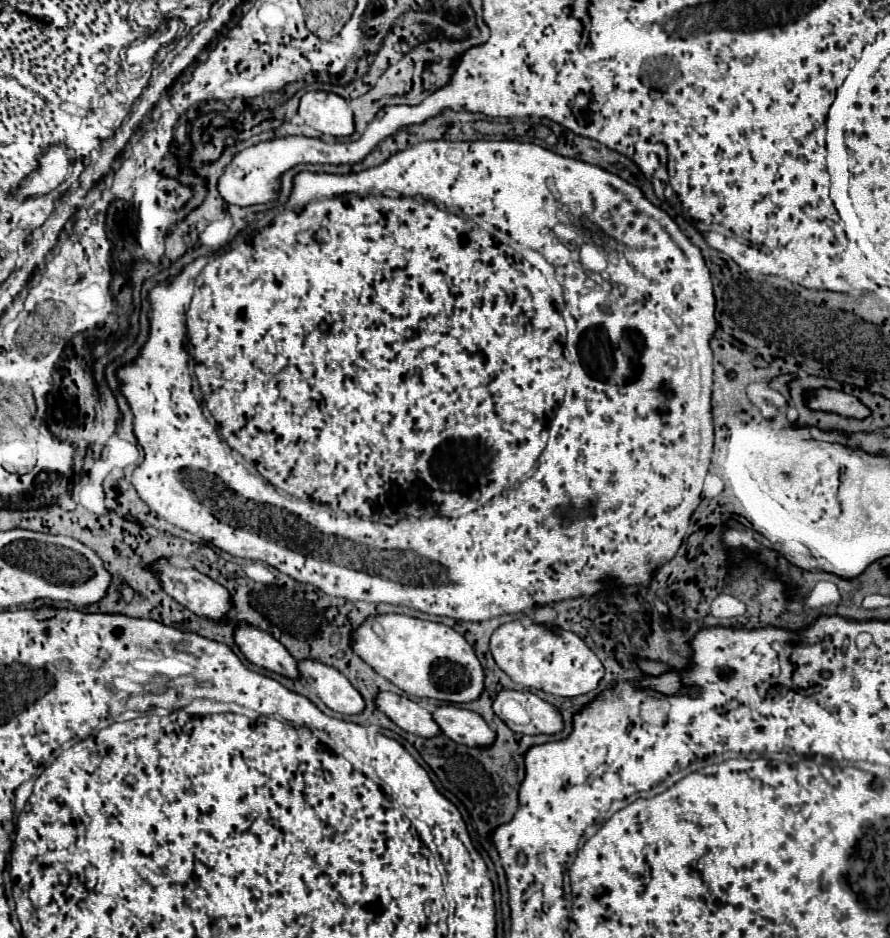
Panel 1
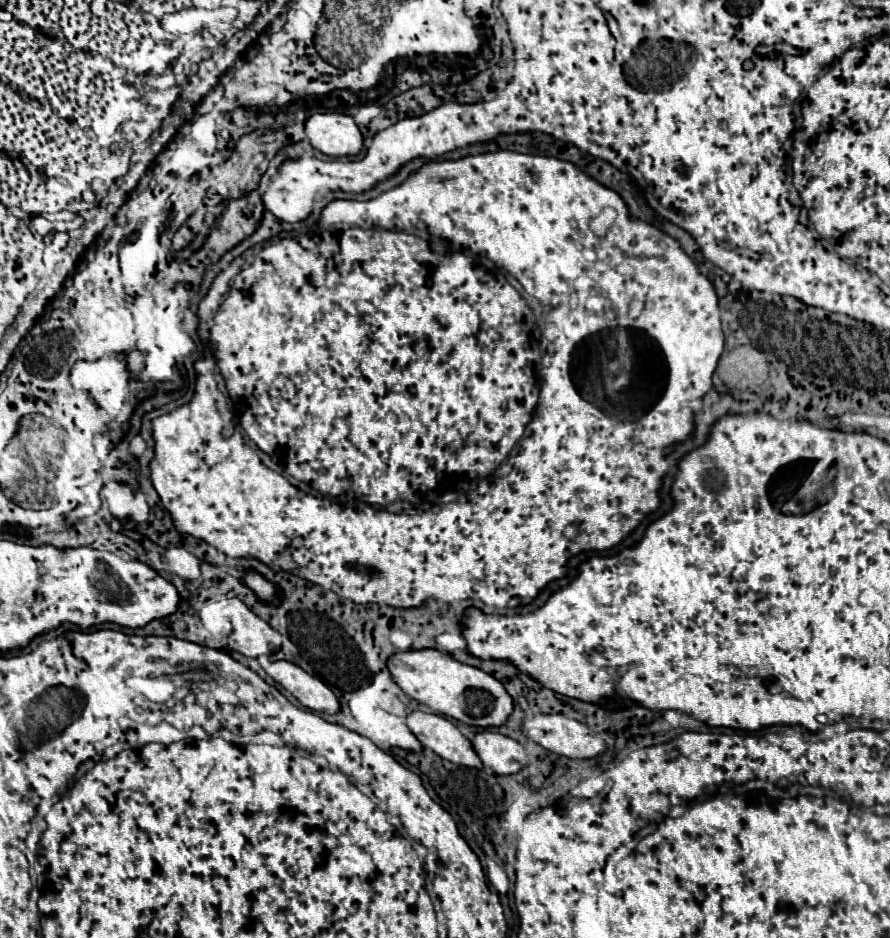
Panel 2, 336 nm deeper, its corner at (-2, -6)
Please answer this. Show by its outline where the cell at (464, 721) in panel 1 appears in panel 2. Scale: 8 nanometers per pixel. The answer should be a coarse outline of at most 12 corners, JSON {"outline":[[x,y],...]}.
{"outline":[[484,729],[470,743],[496,775],[528,761],[518,741]]}

